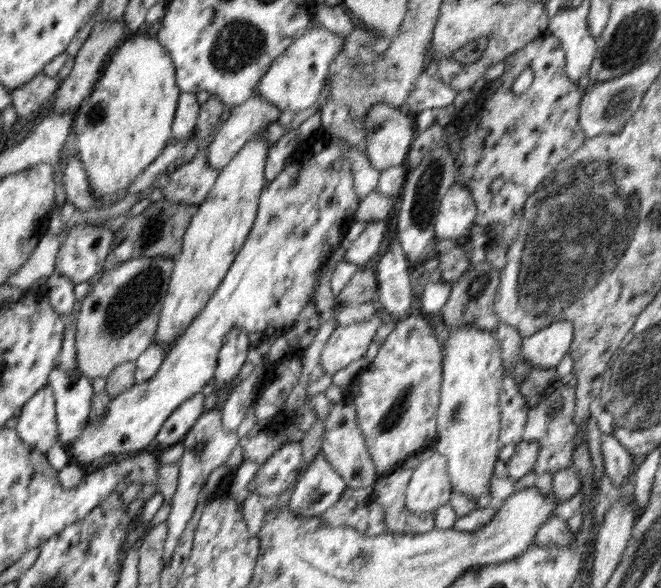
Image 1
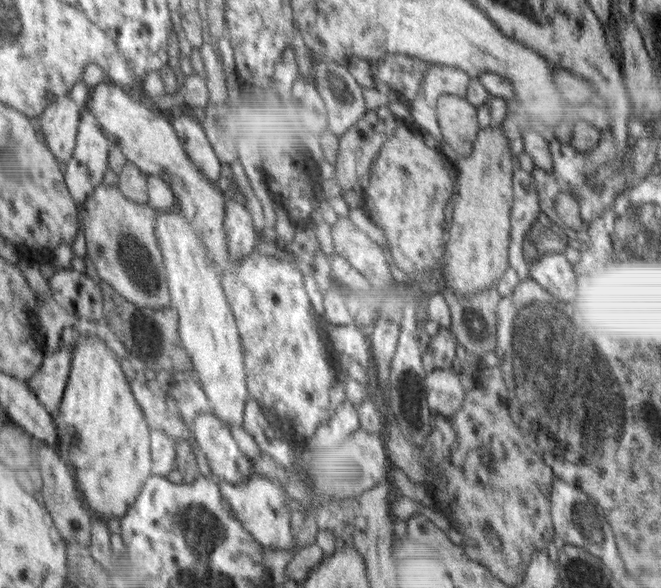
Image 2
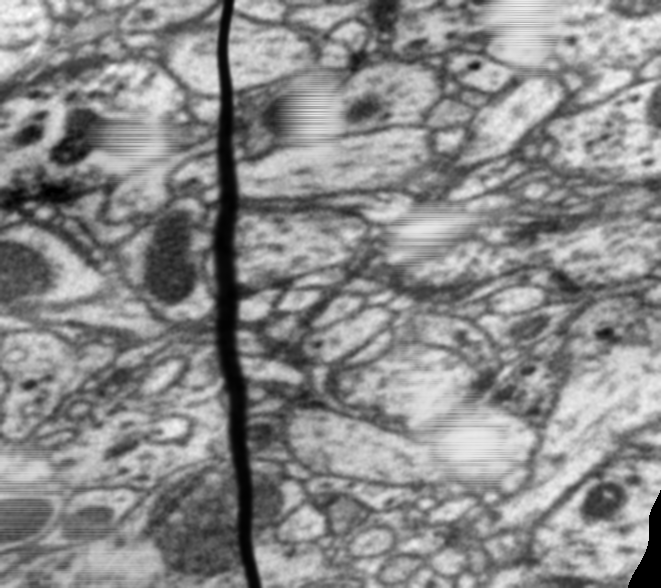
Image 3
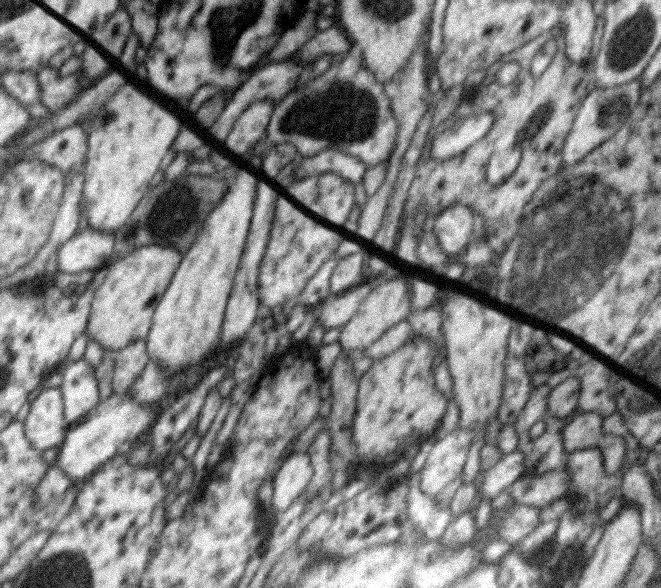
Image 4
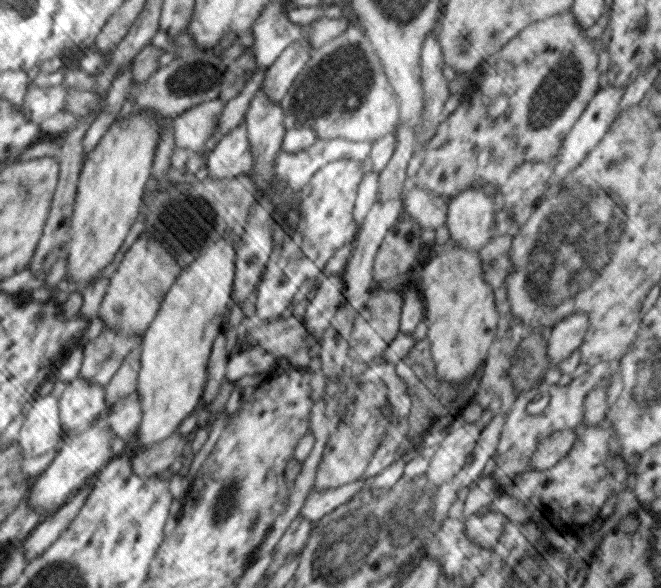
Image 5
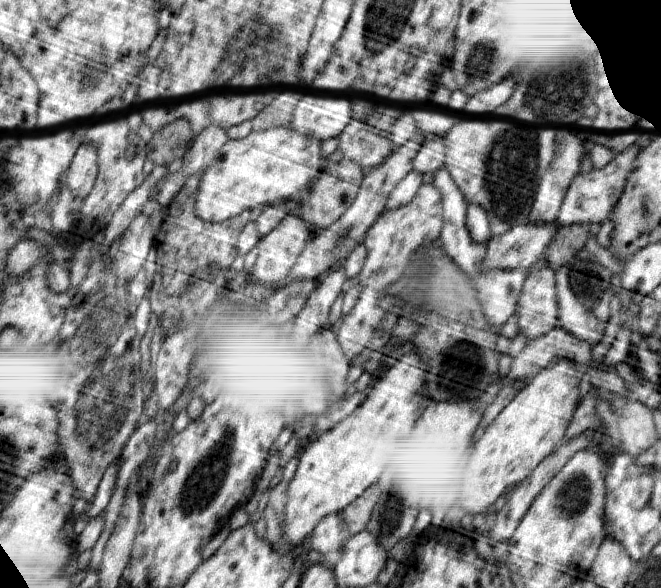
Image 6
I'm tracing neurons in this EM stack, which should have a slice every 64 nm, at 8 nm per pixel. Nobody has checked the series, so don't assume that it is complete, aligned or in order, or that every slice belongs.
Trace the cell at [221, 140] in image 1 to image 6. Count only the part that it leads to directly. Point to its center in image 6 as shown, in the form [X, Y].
[568, 152]

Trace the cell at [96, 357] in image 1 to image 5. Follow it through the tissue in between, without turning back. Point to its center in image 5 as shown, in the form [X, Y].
[135, 291]

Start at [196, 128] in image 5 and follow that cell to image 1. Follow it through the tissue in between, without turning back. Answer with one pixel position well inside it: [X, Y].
[186, 118]

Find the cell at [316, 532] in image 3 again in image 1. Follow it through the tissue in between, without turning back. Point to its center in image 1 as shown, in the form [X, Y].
[545, 350]

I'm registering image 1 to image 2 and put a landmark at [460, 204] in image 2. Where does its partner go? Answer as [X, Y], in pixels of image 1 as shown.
[447, 401]

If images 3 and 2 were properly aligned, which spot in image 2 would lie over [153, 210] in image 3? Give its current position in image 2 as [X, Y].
[270, 500]

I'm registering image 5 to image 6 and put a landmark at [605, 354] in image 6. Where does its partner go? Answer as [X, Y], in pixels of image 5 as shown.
[128, 94]

